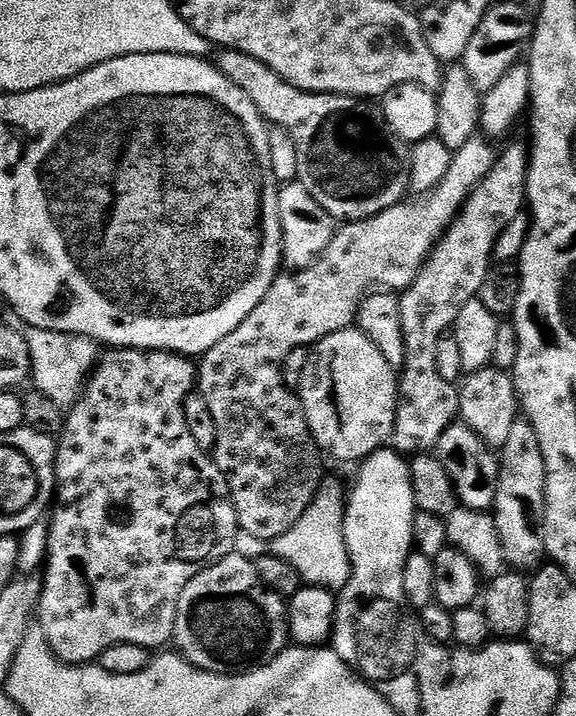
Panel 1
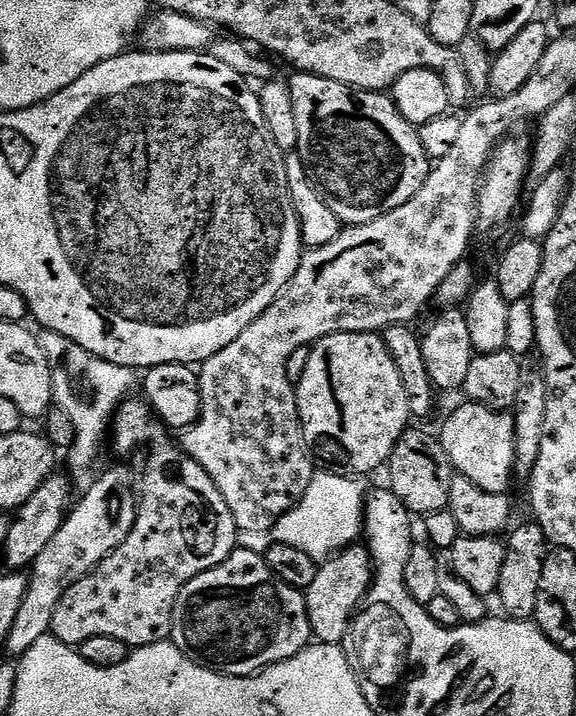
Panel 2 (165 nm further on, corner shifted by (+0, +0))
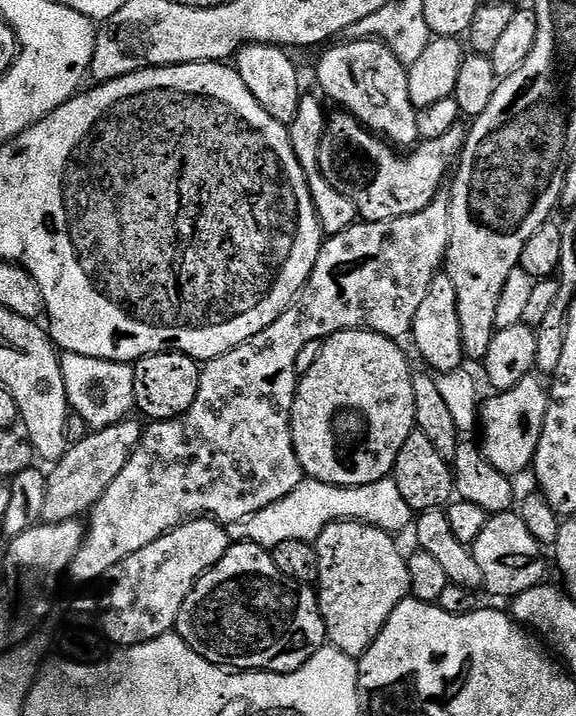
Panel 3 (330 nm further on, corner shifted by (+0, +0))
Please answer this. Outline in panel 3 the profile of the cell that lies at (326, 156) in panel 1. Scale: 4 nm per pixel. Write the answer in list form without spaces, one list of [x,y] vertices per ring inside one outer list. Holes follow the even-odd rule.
[[[336,110],[333,116],[331,113],[327,117],[324,137],[320,140],[320,173],[330,186],[334,186],[334,190],[338,190],[338,194],[346,194],[346,198],[354,202],[361,221],[418,214],[441,195],[444,175],[453,171],[464,147],[465,135],[465,125],[458,122],[446,130],[442,138],[421,139],[411,151],[401,154],[387,140],[368,131],[353,116]]]

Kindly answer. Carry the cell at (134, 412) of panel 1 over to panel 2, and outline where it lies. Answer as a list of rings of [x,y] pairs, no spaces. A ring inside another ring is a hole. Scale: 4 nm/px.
[[[129,398],[116,409],[115,417],[110,425],[110,448],[113,448],[120,456],[128,456],[131,452],[140,452],[143,448],[149,448],[150,451],[156,452],[148,460],[148,469],[144,472],[145,484],[142,484],[142,499],[138,504],[136,513],[136,521],[134,522],[134,530],[130,530],[130,534],[126,538],[126,542],[122,542],[122,546],[118,546],[118,550],[114,550],[99,566],[86,578],[82,578],[78,582],[74,582],[74,586],[70,586],[70,590],[66,590],[66,594],[62,594],[62,598],[58,602],[58,606],[54,610],[54,618],[52,619],[51,635],[57,636],[64,644],[78,646],[82,642],[86,642],[86,638],[98,638],[99,636],[113,636],[119,638],[121,642],[126,642],[129,649],[145,648],[151,644],[163,644],[171,637],[172,634],[172,615],[174,614],[174,606],[180,591],[188,585],[194,578],[198,578],[198,574],[202,574],[206,570],[210,570],[214,566],[218,566],[222,562],[226,562],[226,558],[235,552],[238,547],[238,529],[234,522],[234,514],[230,510],[230,506],[226,502],[226,498],[218,490],[218,486],[214,482],[214,478],[210,478],[210,474],[206,474],[206,470],[198,462],[194,462],[192,456],[188,456],[171,440],[169,429],[165,428],[159,419],[154,415],[151,404],[144,398]]]

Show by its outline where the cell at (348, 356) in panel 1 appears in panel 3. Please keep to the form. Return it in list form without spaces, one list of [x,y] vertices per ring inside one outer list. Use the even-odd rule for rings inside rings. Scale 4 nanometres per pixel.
[[[363,330],[336,332],[321,343],[318,362],[314,362],[314,366],[310,366],[310,370],[306,370],[306,374],[299,377],[292,407],[292,441],[294,442],[294,450],[298,454],[298,462],[304,467],[305,477],[338,486],[366,486],[366,482],[387,480],[393,475],[399,451],[402,450],[412,432],[417,429],[416,415],[414,414],[414,382],[412,381],[414,368],[413,365],[408,365],[403,350],[396,344],[399,343],[393,337]]]

